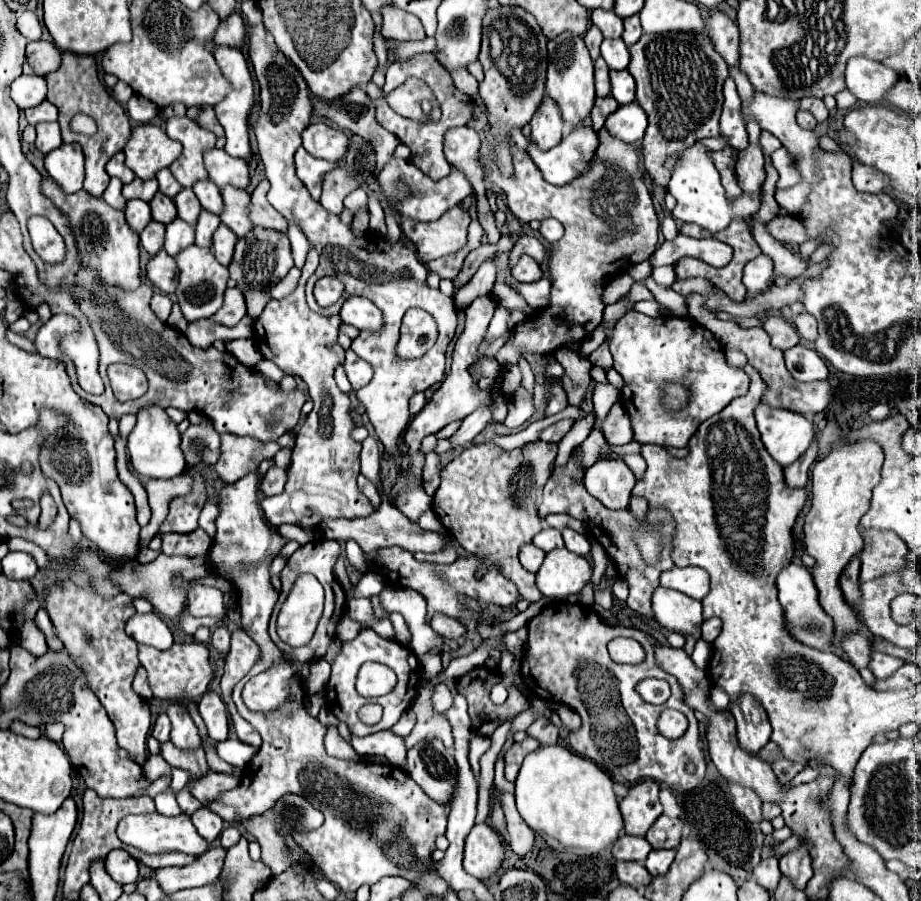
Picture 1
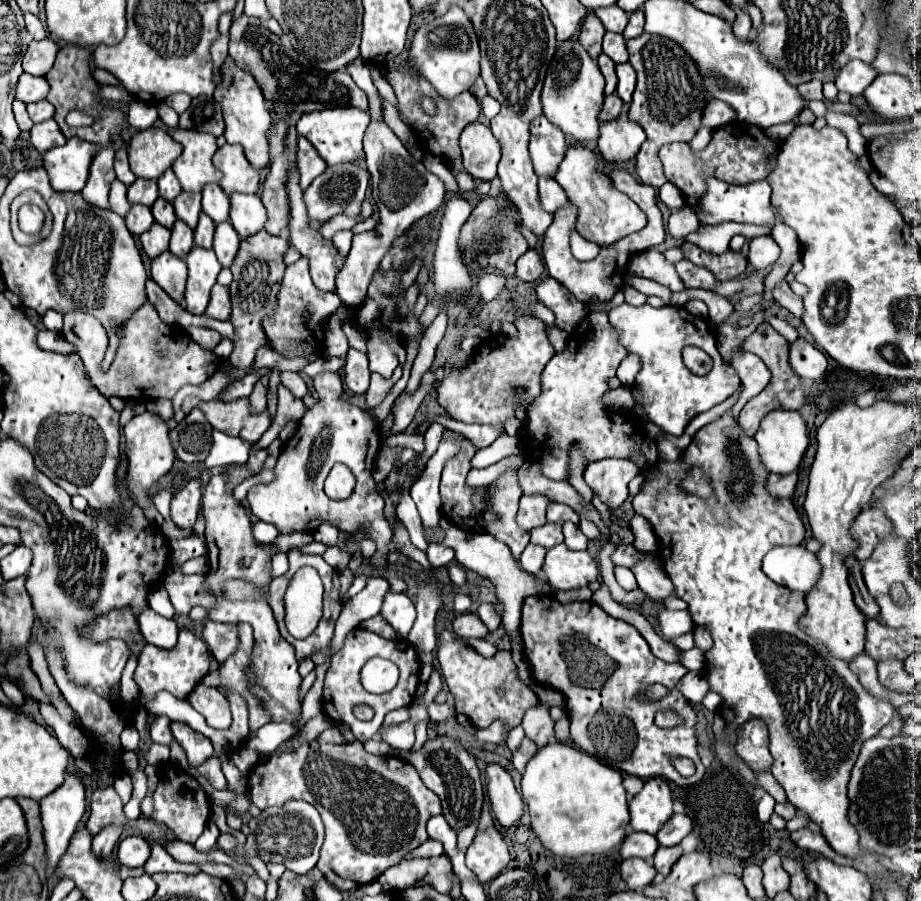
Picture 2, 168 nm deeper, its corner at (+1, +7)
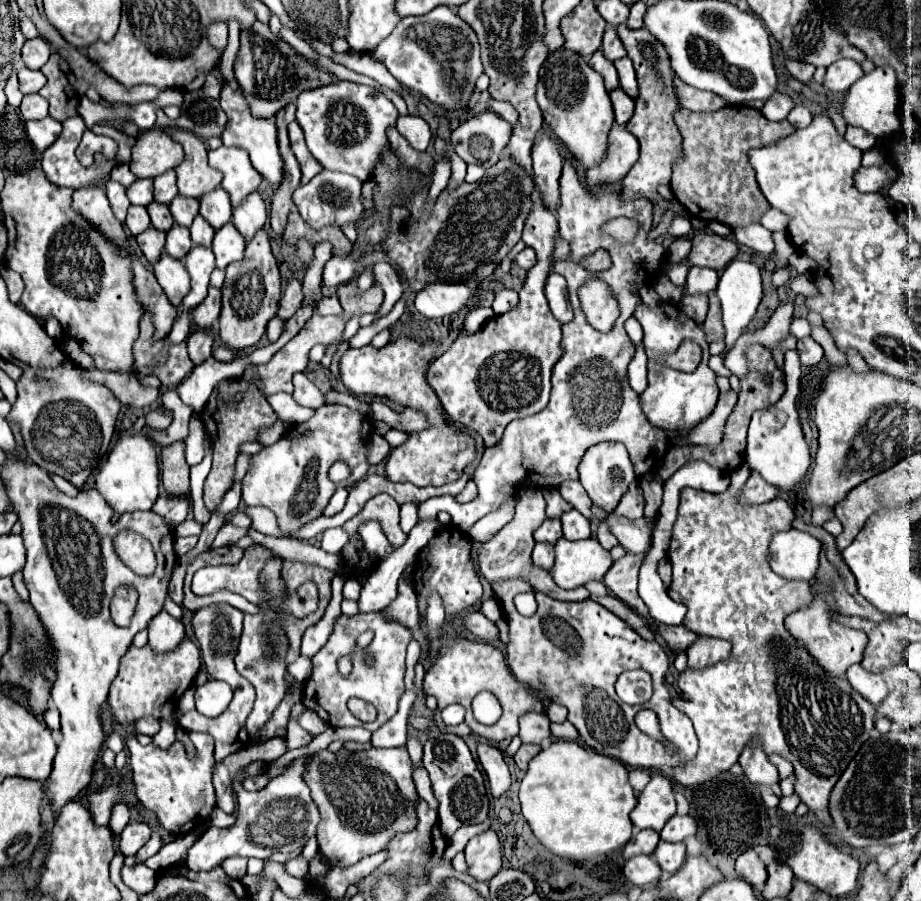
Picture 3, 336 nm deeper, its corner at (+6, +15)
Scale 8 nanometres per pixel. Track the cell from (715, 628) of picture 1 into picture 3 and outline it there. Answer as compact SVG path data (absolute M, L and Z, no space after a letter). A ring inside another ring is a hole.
M698 636L698 640L686 652L688 652L688 666L704 668L704 664L714 664L716 660L728 656L730 644L708 636Z

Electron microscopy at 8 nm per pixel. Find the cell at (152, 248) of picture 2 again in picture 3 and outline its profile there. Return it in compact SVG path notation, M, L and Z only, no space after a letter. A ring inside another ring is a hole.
M152 226L136 236L136 242L150 264L154 264L160 258L160 252L164 248L164 238L166 238L166 234L162 230L152 228Z

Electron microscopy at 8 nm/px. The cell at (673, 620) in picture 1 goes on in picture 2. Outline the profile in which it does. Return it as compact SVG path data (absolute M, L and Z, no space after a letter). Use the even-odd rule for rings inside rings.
M641 554L641 560L637 560L637 564L631 568L631 572L637 578L637 586L651 600L663 602L663 598L667 598L669 594L675 594L675 588L673 588L669 576L657 564L657 560L653 560L653 554Z

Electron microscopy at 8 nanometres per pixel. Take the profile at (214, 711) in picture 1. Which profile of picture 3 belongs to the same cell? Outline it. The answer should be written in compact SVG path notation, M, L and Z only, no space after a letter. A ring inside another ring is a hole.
M208 680L196 688L196 710L208 718L220 716L232 702L232 688L226 682Z

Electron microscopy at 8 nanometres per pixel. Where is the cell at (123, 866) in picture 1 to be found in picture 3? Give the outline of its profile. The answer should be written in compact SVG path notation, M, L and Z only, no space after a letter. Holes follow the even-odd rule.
M130 822L120 834L120 852L124 856L134 856L150 838L152 830L144 822Z

